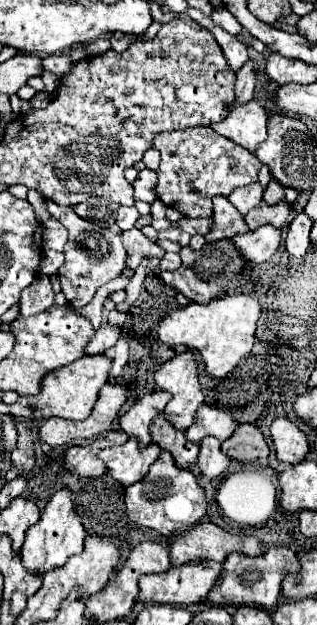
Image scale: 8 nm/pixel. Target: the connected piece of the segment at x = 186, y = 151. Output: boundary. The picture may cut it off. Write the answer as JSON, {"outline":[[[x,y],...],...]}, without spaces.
{"outline":[[[210,127],[164,131],[154,137],[154,147],[162,153],[156,185],[158,199],[186,217],[210,217],[212,197],[218,193],[230,195],[234,187],[254,183],[262,165],[254,153],[238,147],[238,143],[230,143],[230,139],[214,135]]]}

